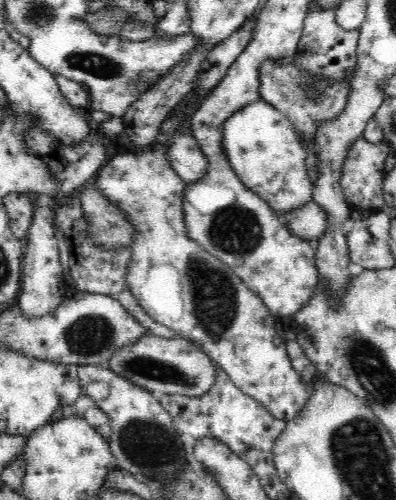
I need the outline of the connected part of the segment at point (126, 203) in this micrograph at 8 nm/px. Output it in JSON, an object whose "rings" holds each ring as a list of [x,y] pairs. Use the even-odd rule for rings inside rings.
{"rings":[[[256,17],[248,19],[238,31],[231,34],[217,45],[208,57],[201,63],[199,75],[193,84],[193,91],[183,100],[179,107],[173,110],[163,120],[159,130],[159,137],[152,148],[143,151],[133,151],[116,155],[102,167],[94,178],[97,188],[107,196],[111,204],[121,208],[133,226],[133,241],[131,241],[131,261],[125,273],[125,280],[129,284],[131,294],[137,298],[137,303],[155,321],[173,329],[177,335],[196,342],[201,349],[219,366],[225,370],[233,383],[247,395],[261,402],[273,417],[282,420],[292,420],[305,407],[314,388],[314,383],[305,384],[293,368],[291,359],[283,339],[273,329],[273,315],[263,303],[263,300],[253,293],[241,278],[225,265],[220,259],[213,257],[196,241],[189,239],[184,218],[184,193],[186,183],[172,169],[167,158],[167,135],[175,133],[177,129],[185,128],[191,121],[191,115],[200,107],[201,103],[225,78],[231,65],[247,48],[253,38]]]}

